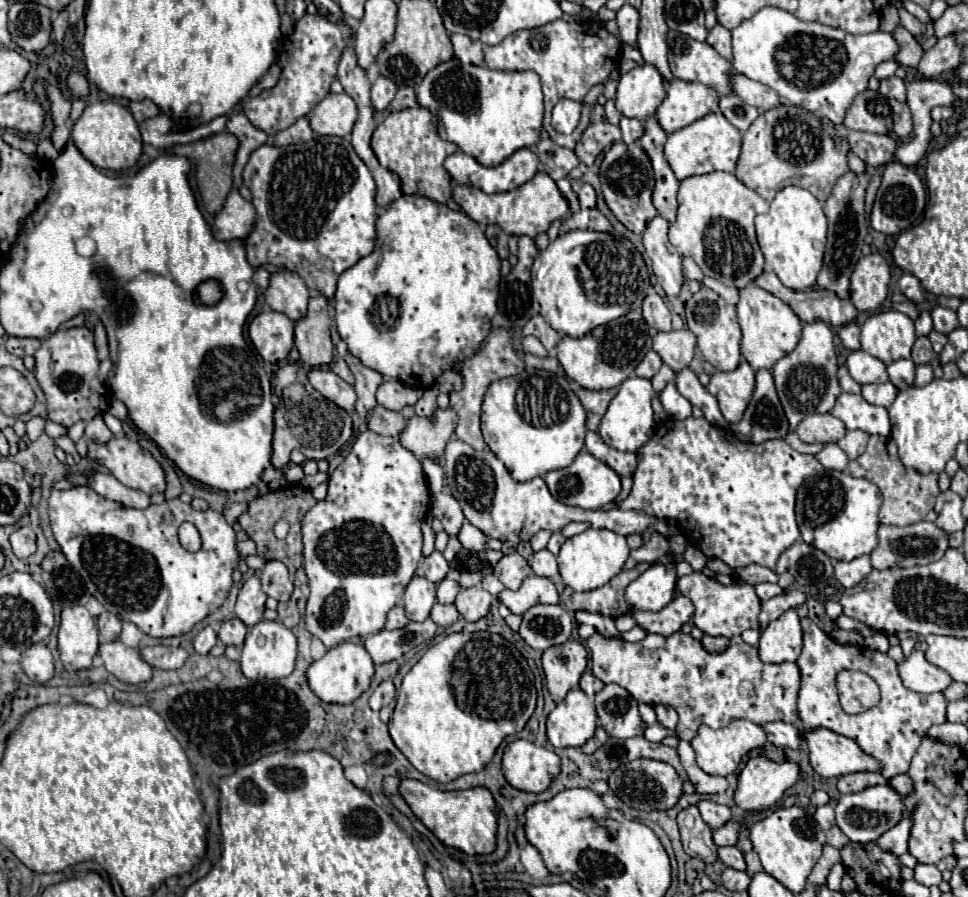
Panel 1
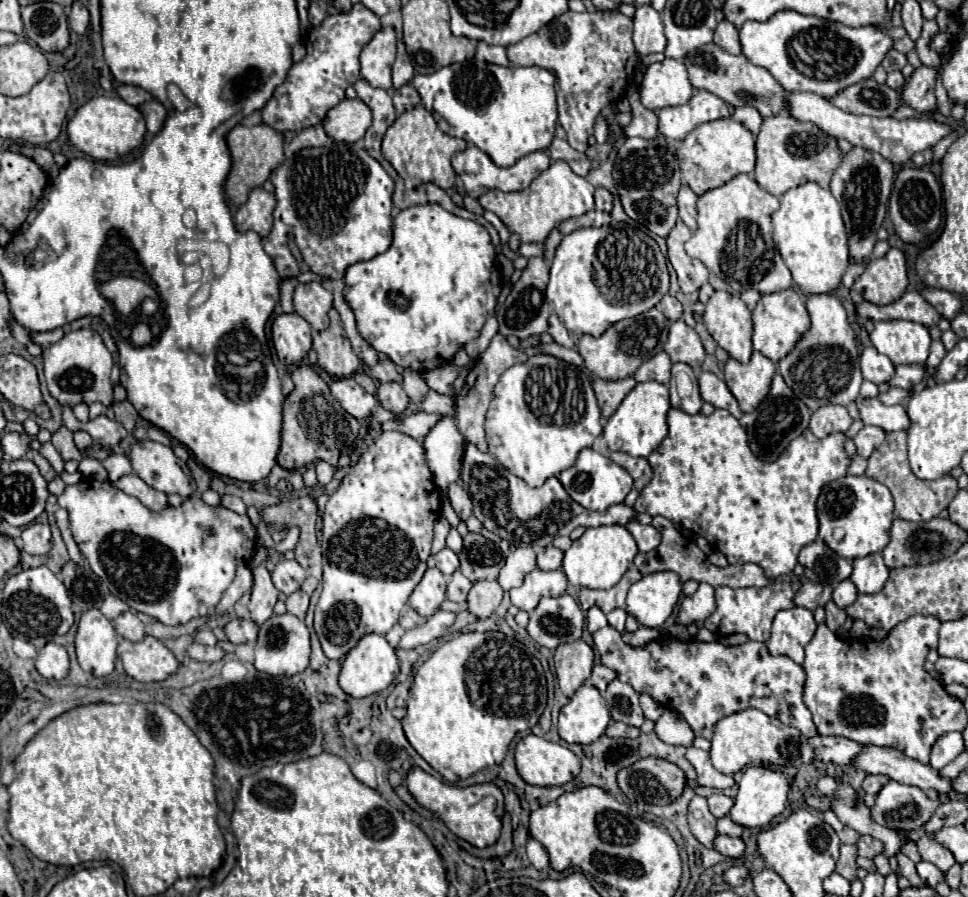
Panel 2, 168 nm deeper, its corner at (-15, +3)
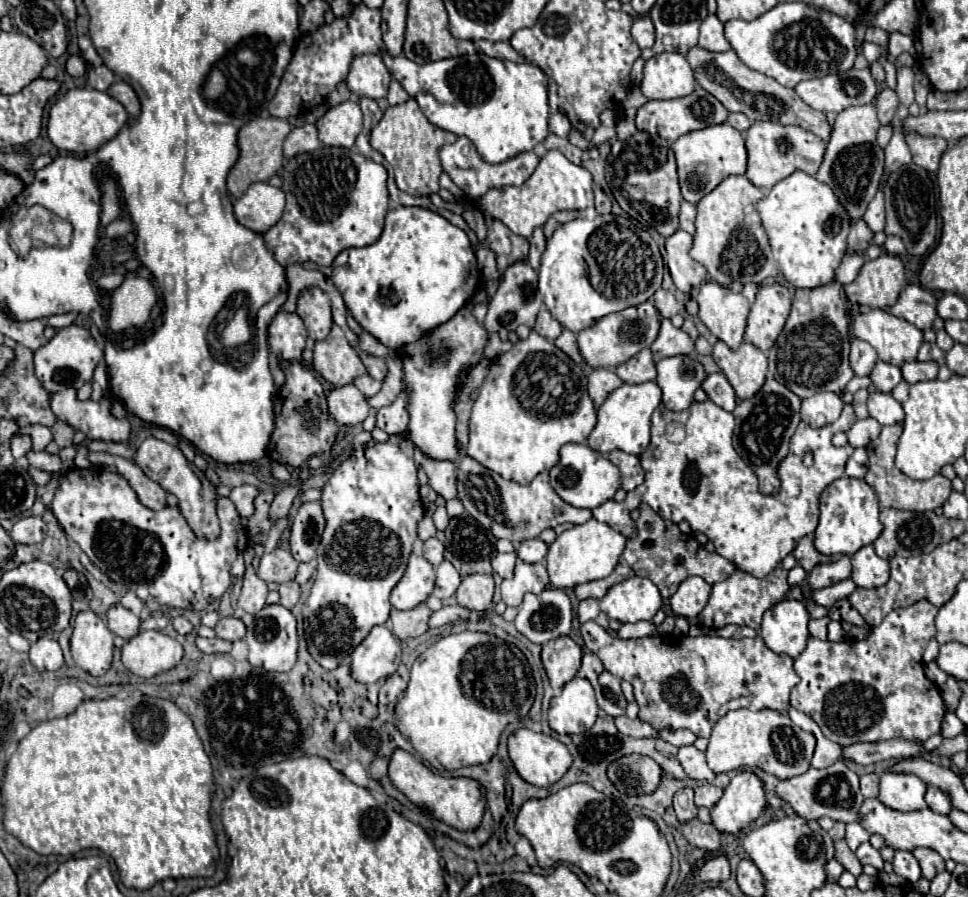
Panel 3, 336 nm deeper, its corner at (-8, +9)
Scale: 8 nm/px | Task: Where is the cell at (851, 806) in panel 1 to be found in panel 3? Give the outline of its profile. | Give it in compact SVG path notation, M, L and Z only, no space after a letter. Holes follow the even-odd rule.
M885 772L881 776L881 788L877 798L881 804L885 804L891 810L913 812L927 808L925 792L927 786L917 776Z

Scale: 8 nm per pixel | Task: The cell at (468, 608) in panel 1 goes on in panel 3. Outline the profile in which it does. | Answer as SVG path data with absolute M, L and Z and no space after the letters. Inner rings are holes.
M471 574L465 576L461 580L461 586L457 588L457 602L463 608L475 610L475 612L483 612L489 610L493 604L493 576L485 576L485 574Z

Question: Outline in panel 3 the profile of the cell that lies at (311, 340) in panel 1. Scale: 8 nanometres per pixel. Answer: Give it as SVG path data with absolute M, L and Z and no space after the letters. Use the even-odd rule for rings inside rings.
M333 324L325 340L315 342L313 368L333 386L345 386L353 382L357 374L365 374L365 366L357 350L347 342L337 324Z

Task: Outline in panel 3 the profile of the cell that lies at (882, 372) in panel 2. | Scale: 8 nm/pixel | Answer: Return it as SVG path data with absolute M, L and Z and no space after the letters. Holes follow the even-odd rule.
M855 338L851 342L851 366L853 372L857 376L869 376L873 366L877 364L877 352L873 350L873 346L869 346L867 342L861 342L859 338Z

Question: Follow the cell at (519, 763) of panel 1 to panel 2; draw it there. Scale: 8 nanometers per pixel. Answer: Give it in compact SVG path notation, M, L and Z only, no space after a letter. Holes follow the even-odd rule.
M528 734L516 744L516 768L534 786L562 786L580 772L580 759L568 748Z

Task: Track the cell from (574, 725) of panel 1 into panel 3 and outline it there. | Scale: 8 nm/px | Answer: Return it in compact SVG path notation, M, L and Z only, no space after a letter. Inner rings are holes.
M575 676L563 686L561 694L551 700L547 720L557 734L581 734L595 724L597 710L593 686L585 682L585 678Z

